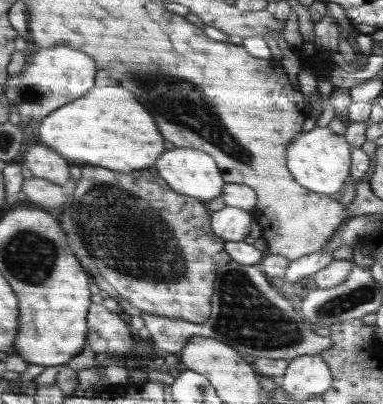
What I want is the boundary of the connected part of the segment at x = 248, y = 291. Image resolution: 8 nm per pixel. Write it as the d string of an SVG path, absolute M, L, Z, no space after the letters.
M231 261L217 268L215 272L214 295L211 298L213 309L210 318L204 323L169 319L143 311L140 311L139 316L144 319L144 327L151 334L154 347L159 347L169 354L179 354L187 345L187 341L194 336L227 343L229 347L238 351L239 355L255 360L267 358L290 361L299 355L315 355L331 348L333 341L329 337L317 335L288 300L288 296L273 291L260 263L240 265Z

